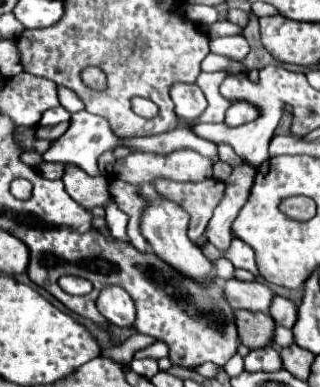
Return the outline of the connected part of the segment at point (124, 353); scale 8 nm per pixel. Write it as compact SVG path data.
M132 335L132 337L128 337L122 345L112 347L112 349L104 349L102 355L110 357L110 359L116 359L116 361L122 361L122 363L130 363L136 351L152 345L154 341L156 341L156 339L152 339L152 337L148 337L148 335Z

